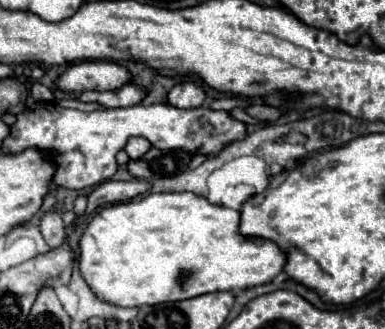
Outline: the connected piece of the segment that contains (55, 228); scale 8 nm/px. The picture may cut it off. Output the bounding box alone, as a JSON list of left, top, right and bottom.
[41,210,65,248]

